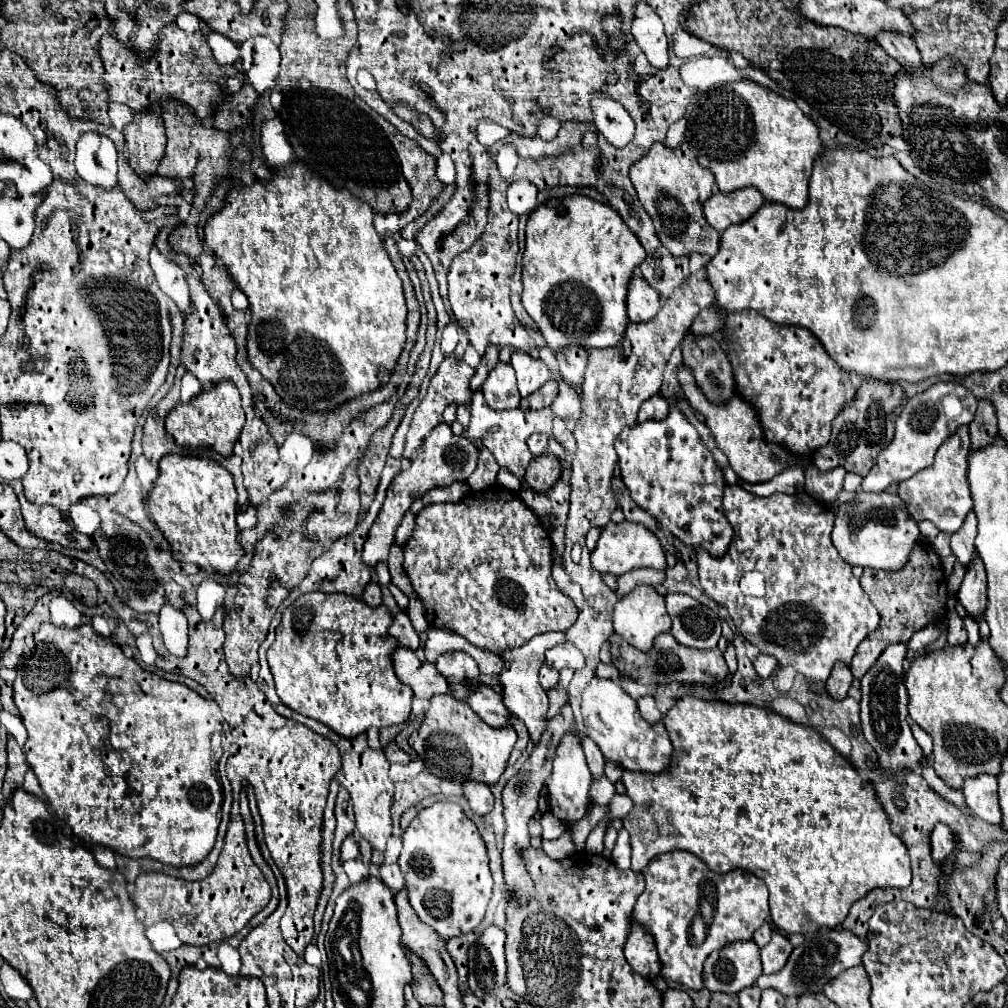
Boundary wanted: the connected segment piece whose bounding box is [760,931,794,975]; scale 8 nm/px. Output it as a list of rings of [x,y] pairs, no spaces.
[[[774,931],[770,943],[768,943],[766,947],[762,947],[762,951],[760,951],[760,955],[762,955],[762,965],[764,965],[764,973],[770,975],[770,973],[780,971],[782,965],[788,961],[792,949],[794,949],[794,947],[790,945],[790,941],[788,941],[782,933]]]

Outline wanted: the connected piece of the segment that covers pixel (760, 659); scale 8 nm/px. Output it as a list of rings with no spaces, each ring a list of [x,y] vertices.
[[[758,655],[756,659],[754,659],[754,667],[756,667],[756,671],[762,675],[762,677],[770,677],[776,669],[778,669],[778,661],[776,661],[776,657],[772,657],[772,655]]]

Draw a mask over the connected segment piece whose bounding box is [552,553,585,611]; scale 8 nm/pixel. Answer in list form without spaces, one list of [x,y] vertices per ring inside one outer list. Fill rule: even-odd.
[[[554,553],[552,577],[554,577],[554,583],[558,585],[558,589],[560,589],[564,595],[568,595],[568,597],[570,597],[570,599],[576,603],[578,610],[581,611],[585,602],[585,598],[582,591],[580,591],[580,585],[570,581],[570,577],[566,575],[566,571],[564,571],[564,567],[562,567],[562,561],[560,561],[560,557],[558,557],[556,553]]]

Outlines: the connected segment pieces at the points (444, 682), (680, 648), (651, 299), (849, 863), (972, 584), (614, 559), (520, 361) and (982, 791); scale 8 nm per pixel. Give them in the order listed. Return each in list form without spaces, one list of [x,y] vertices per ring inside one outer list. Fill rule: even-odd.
[[[396,647],[392,653],[392,665],[396,677],[414,691],[418,699],[430,699],[434,695],[448,693],[448,679],[430,661],[420,661],[408,647]]]
[[[612,633],[610,639],[612,643],[610,653],[612,653],[612,665],[620,671],[622,677],[628,677],[636,683],[702,683],[702,685],[714,685],[724,681],[724,677],[728,675],[728,665],[722,657],[720,649],[714,651],[696,651],[696,649],[688,649],[684,645],[680,645],[670,633],[662,633],[656,637],[652,651],[640,651],[636,647],[632,647],[628,641],[624,641],[618,633]]]
[[[632,277],[628,285],[628,297],[626,297],[628,319],[632,323],[650,321],[660,311],[660,305],[662,301],[656,289],[652,289],[642,277]]]
[[[684,695],[680,697],[674,707],[664,715],[664,727],[670,735],[672,741],[672,759],[668,765],[668,771],[652,775],[652,773],[634,773],[634,771],[624,771],[622,773],[622,783],[626,787],[626,795],[632,799],[634,807],[632,811],[622,819],[624,821],[624,829],[618,831],[618,839],[616,839],[616,847],[612,849],[612,861],[616,861],[616,865],[620,865],[620,869],[632,869],[632,871],[642,871],[650,859],[654,859],[656,855],[668,853],[668,851],[688,851],[696,857],[700,857],[710,871],[714,873],[730,873],[734,869],[742,869],[748,871],[756,877],[760,877],[768,891],[770,891],[770,915],[772,921],[778,929],[782,929],[784,933],[806,934],[820,929],[821,927],[835,928],[846,919],[850,907],[864,897],[870,889],[876,887],[906,887],[910,883],[910,861],[908,861],[908,851],[906,845],[900,841],[898,835],[894,835],[890,831],[890,821],[884,813],[884,809],[880,807],[880,803],[876,801],[876,793],[870,781],[864,781],[860,777],[860,773],[812,727],[808,725],[798,725],[792,723],[790,719],[774,713],[772,709],[766,707],[756,707],[756,705],[742,705],[742,703],[726,703],[720,699],[700,699],[694,695]],[[648,813],[654,817],[656,825],[648,825]]]
[[[976,557],[966,567],[966,575],[956,597],[972,617],[978,619],[984,613],[988,597],[986,597],[986,573],[984,573],[984,565],[980,557]]]
[[[608,523],[598,539],[596,549],[592,551],[592,567],[600,573],[612,573],[612,575],[624,575],[630,569],[638,567],[652,567],[652,569],[666,569],[666,555],[658,541],[658,537],[648,531],[640,523]]]
[[[512,351],[512,367],[516,369],[518,377],[518,391],[522,397],[532,395],[536,389],[540,389],[546,381],[554,381],[558,377],[556,371],[552,371],[542,359],[532,357],[524,351]]]
[[[988,773],[966,777],[962,785],[962,793],[970,811],[988,823],[1002,821],[1002,811],[998,805],[996,789],[998,789],[998,781],[994,775],[988,775]]]

